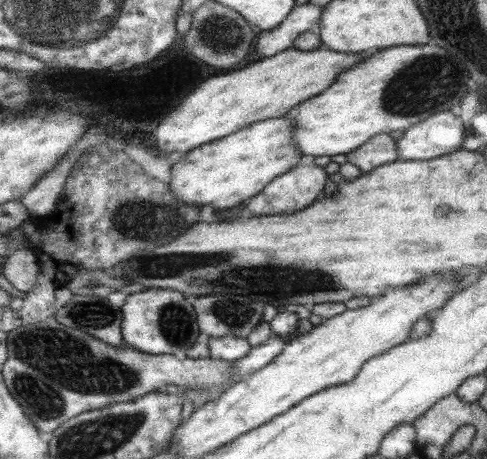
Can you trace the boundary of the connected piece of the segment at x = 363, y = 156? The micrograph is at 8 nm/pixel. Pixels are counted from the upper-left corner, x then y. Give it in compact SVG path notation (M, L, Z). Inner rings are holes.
M380 134L347 157L348 161L360 167L363 173L370 173L380 166L400 160L402 155L398 140L392 135Z

